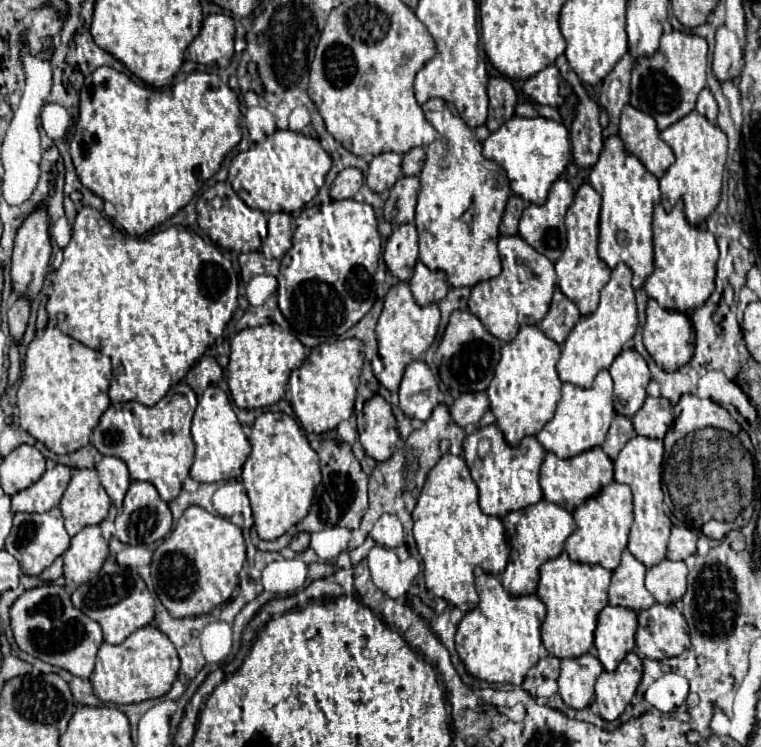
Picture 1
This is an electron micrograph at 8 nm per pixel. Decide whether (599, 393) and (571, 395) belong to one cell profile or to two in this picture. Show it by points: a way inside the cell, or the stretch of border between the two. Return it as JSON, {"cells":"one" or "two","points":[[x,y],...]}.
{"cells":"one","points":[[581,399],[568,400]]}

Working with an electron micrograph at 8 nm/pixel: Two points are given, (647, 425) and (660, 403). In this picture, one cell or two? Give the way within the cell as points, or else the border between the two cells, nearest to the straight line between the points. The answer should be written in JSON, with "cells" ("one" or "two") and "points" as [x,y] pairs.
{"cells":"one","points":[[653,414]]}

